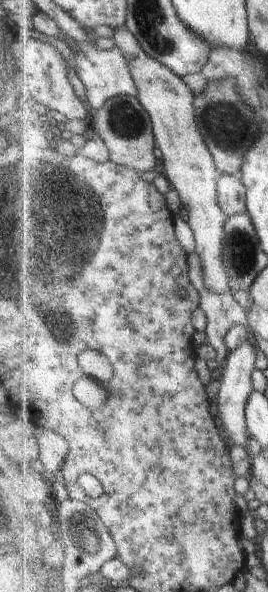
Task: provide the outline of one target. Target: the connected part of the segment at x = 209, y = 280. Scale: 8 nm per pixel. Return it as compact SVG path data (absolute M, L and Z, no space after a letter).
M127 26L118 29L114 40L116 46L126 52L140 88L138 97L152 116L158 146L164 152L165 177L171 188L178 191L183 206L190 212L189 224L195 234L195 250L202 261L206 285L217 293L231 291L230 276L224 261L225 225L229 216L220 205L218 191L222 172L200 129L196 117L196 94L181 75L148 55Z

